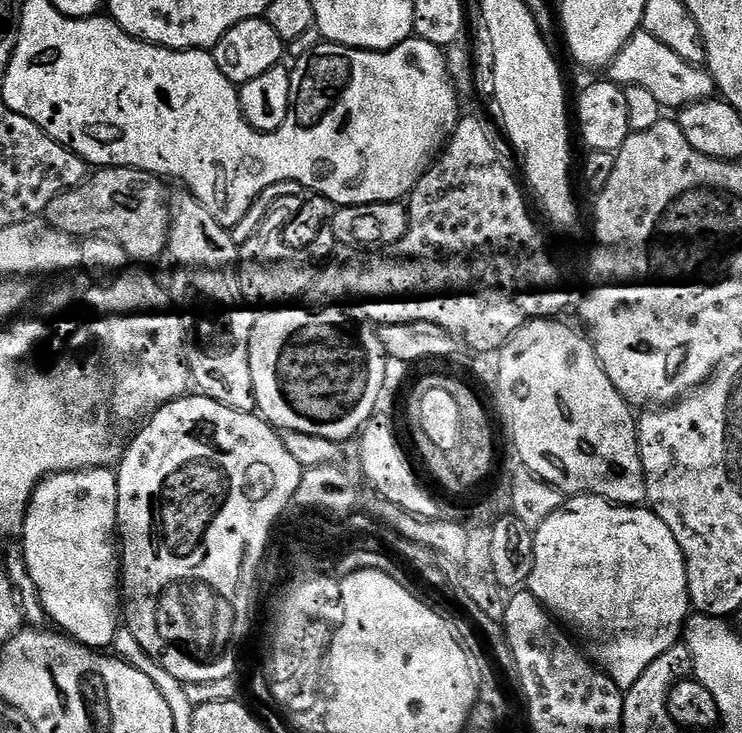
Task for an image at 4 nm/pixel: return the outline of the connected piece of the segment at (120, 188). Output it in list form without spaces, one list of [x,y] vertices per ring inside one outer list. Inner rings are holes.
[[[101,168],[93,171],[81,184],[68,188],[46,206],[43,219],[51,228],[77,238],[107,234],[126,250],[129,261],[156,260],[165,255],[170,227],[170,196],[164,193],[159,179],[133,168]]]

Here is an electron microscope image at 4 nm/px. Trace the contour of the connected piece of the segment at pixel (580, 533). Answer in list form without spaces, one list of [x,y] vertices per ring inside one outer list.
[[[574,496],[565,499],[563,506],[554,510],[554,514],[550,514],[540,527],[534,530],[532,541],[534,542],[534,566],[526,585],[527,591],[532,592],[534,598],[538,598],[538,602],[544,605],[557,621],[563,622],[581,641],[584,639],[588,643],[587,651],[596,667],[602,669],[622,690],[634,686],[638,678],[642,677],[643,671],[681,639],[690,615],[686,562],[674,534],[670,534],[670,526],[666,526],[666,522],[662,522],[662,518],[658,518],[647,507],[611,504],[609,500],[603,500],[601,496]]]

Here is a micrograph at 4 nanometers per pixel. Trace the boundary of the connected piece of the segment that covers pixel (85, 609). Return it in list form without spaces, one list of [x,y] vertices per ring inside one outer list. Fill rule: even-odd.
[[[83,468],[81,472],[53,472],[42,483],[36,485],[36,493],[28,504],[28,512],[24,518],[22,537],[22,551],[24,561],[30,570],[30,578],[34,578],[34,586],[40,595],[40,601],[44,607],[44,615],[49,621],[53,620],[55,627],[61,633],[67,634],[77,644],[86,648],[104,650],[115,641],[116,632],[122,627],[122,561],[118,551],[118,529],[116,527],[116,515],[118,514],[118,482],[112,468]]]

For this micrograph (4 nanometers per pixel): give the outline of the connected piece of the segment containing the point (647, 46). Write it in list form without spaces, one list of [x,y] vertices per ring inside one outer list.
[[[643,30],[635,32],[630,42],[622,46],[620,53],[608,65],[606,76],[613,84],[630,88],[642,86],[642,90],[650,90],[650,94],[658,98],[661,109],[664,110],[679,110],[687,104],[711,100],[717,95],[716,83],[707,67],[678,58],[678,54],[670,50],[670,46],[662,46],[662,42],[654,38],[654,34]]]

